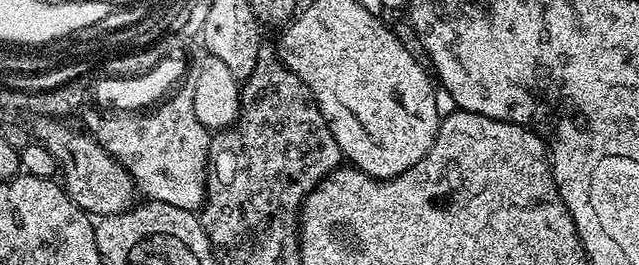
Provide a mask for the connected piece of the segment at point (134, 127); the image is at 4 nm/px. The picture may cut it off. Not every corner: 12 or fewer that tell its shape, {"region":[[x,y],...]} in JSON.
{"region":[[183,89],[94,139],[152,201],[202,210],[212,134]]}

